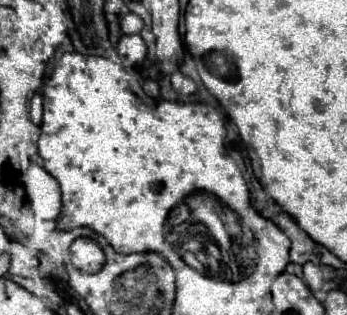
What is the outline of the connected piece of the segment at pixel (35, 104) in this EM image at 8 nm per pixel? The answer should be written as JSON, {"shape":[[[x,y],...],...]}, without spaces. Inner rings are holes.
{"shape":[[[36,93],[36,95],[30,99],[30,115],[32,115],[32,121],[34,121],[36,125],[42,123],[42,111],[44,111],[44,107],[42,107],[42,95]]]}

